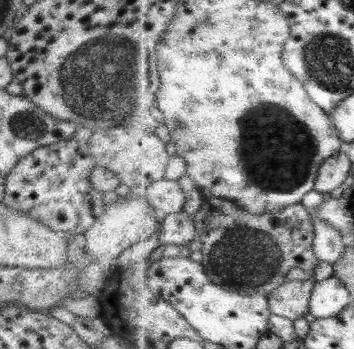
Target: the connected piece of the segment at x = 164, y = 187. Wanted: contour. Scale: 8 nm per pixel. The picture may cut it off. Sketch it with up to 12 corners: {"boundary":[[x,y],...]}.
{"boundary":[[162,179],[139,186],[161,215],[179,213],[185,193],[177,181]]}

